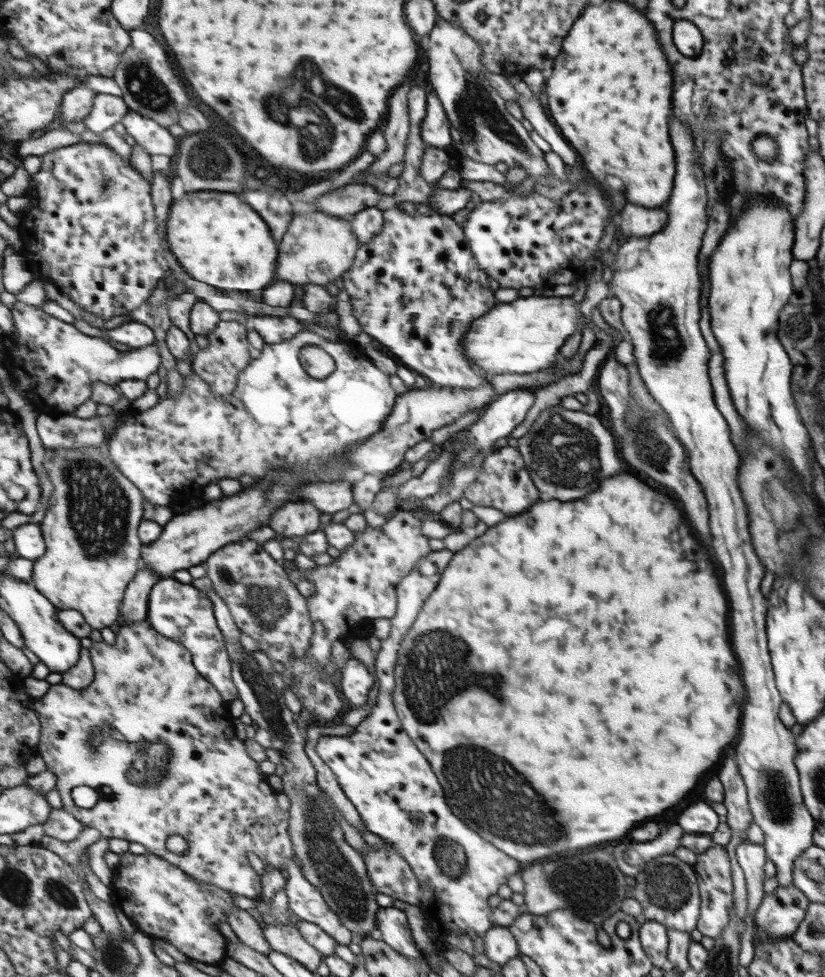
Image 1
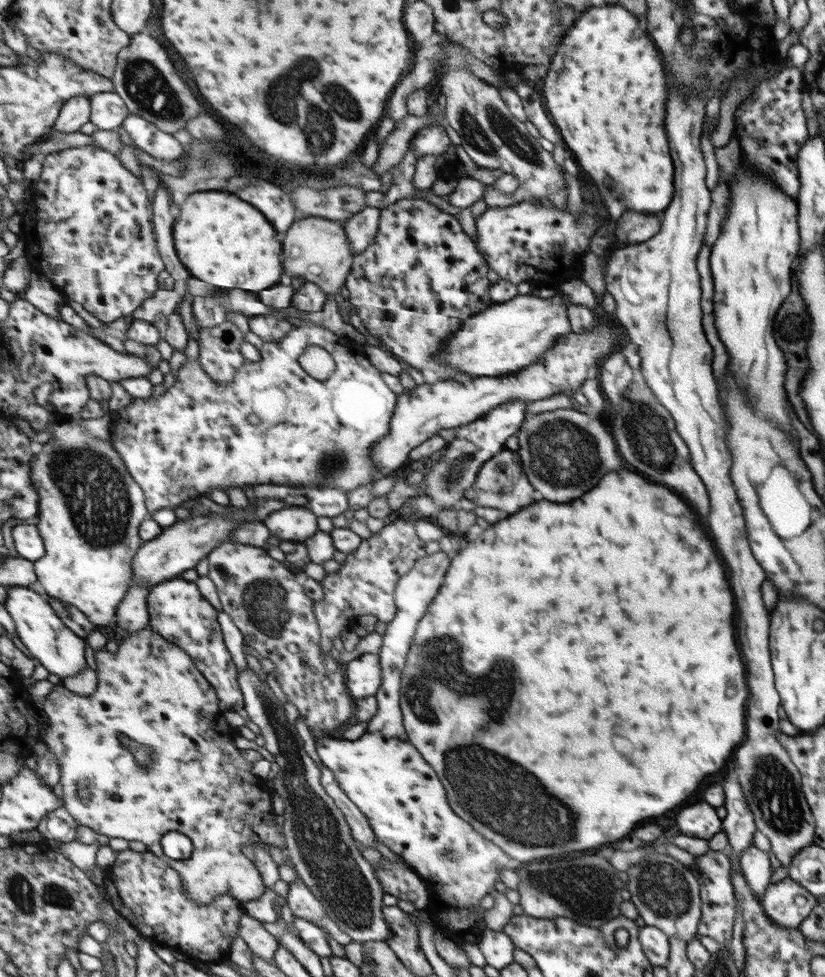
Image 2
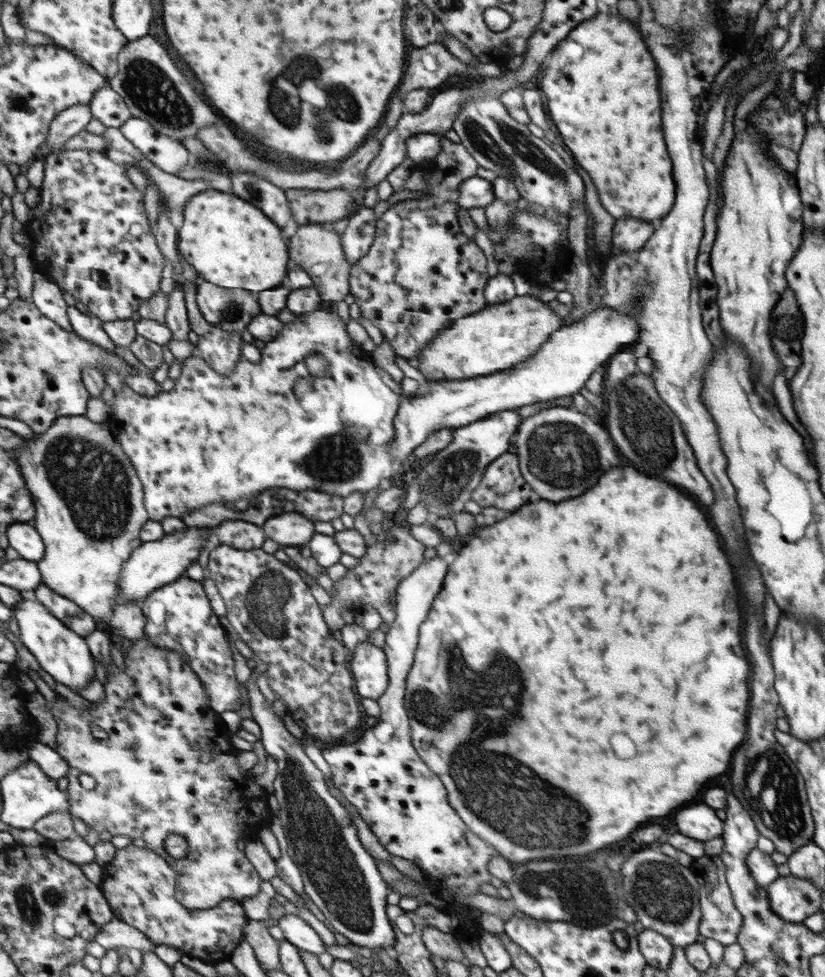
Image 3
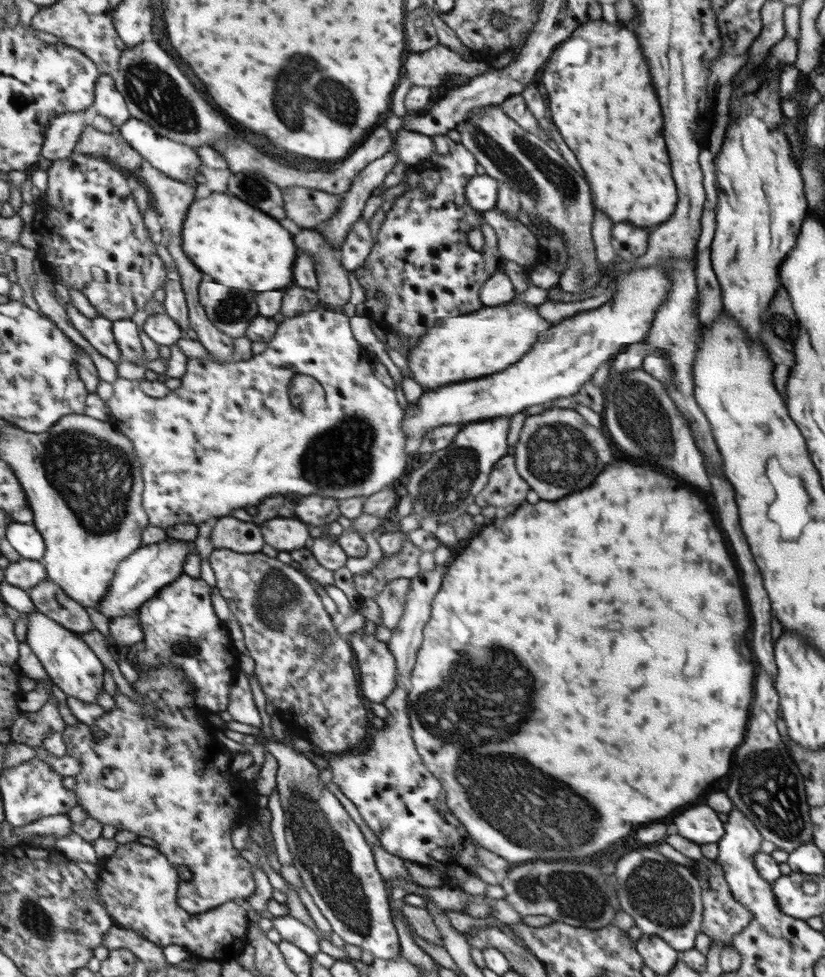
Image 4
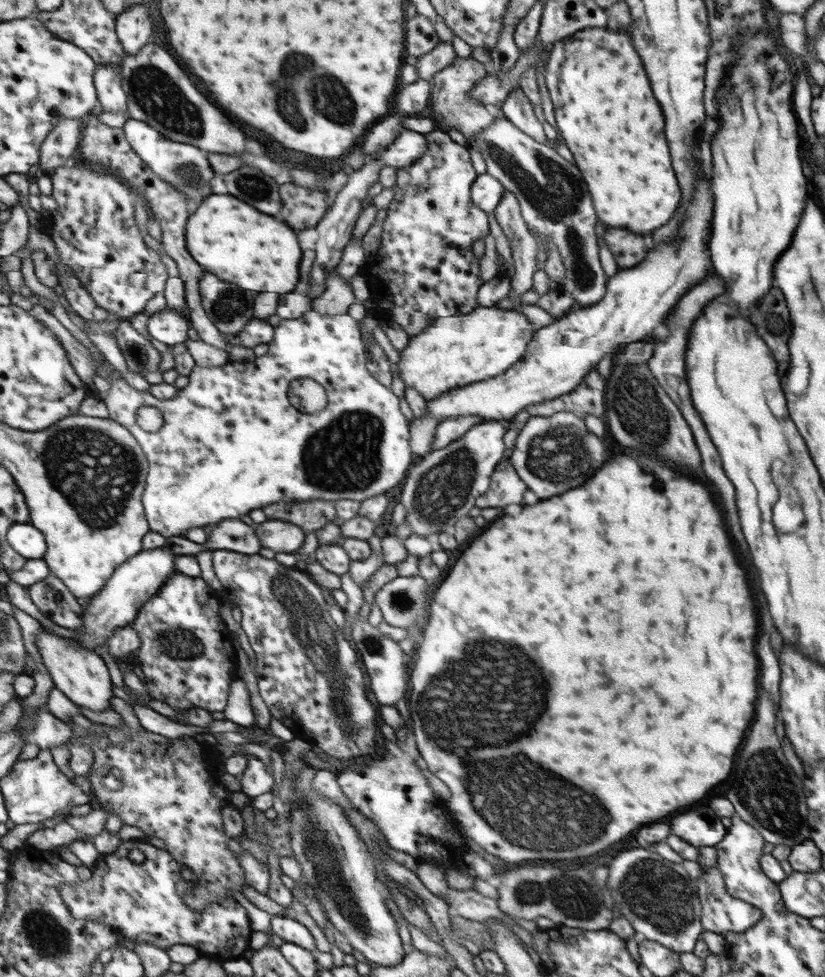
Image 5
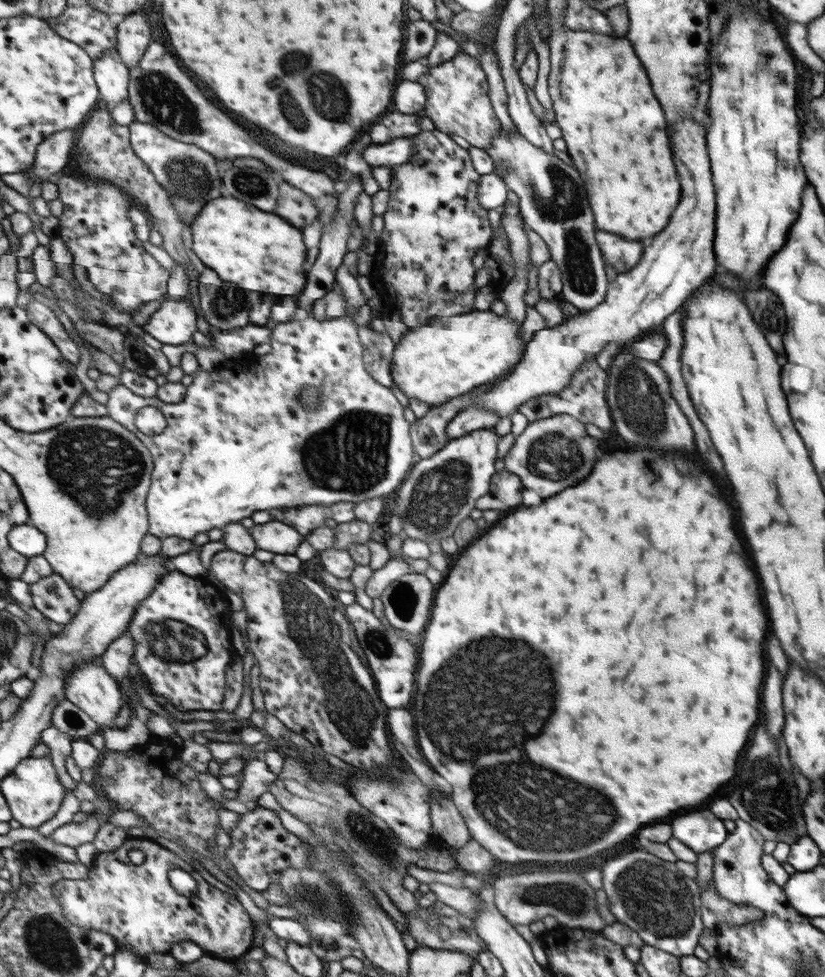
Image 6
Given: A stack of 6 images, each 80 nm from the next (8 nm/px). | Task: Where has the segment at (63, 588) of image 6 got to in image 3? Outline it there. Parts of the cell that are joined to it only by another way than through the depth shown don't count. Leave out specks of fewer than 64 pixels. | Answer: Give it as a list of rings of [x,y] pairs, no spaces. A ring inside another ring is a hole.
[[[44,582],[39,585],[32,596],[42,601],[55,616],[59,617],[70,629],[74,629],[81,637],[85,638],[97,630],[97,623],[84,608],[74,600],[61,596]]]

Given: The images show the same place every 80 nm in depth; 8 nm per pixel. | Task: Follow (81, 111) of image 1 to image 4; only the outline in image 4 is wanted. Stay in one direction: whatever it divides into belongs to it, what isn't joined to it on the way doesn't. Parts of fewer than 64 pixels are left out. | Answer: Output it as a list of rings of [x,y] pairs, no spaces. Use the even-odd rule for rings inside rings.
[[[66,112],[54,119],[42,148],[43,164],[71,157],[86,126],[83,112]]]

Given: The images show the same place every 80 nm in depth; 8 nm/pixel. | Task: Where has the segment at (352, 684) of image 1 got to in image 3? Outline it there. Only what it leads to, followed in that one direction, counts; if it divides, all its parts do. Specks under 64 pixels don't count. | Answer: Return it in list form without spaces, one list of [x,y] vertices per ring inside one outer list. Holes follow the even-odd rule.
[[[361,642],[350,658],[350,671],[355,678],[357,694],[361,698],[379,701],[390,685],[389,664],[383,648]]]

